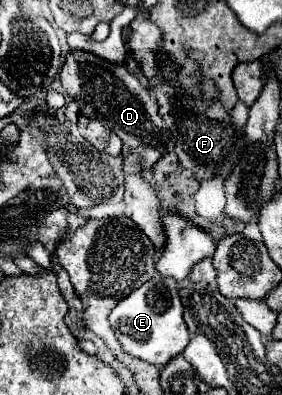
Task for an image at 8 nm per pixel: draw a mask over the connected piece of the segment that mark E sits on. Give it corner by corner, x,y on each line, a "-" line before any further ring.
160,274
142,284
130,296
122,298
110,312
108,320
126,354
146,360
158,368
164,368
174,356
182,354
182,350
190,342
190,332
182,318
178,284
174,278
164,278

